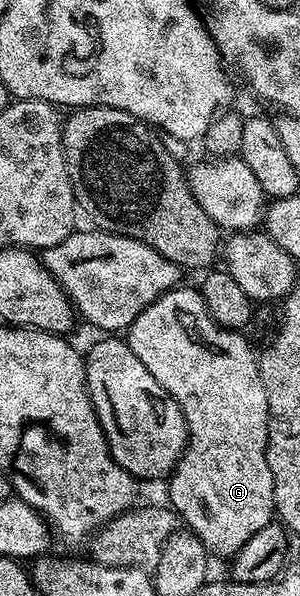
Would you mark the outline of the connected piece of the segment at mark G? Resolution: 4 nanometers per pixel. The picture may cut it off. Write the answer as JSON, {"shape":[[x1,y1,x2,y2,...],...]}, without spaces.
{"shape":[[184,288,171,289,168,293,163,293,154,303,150,303,150,307,146,307,146,311,142,311,142,315,138,315,138,319,134,319,134,323,128,326,126,340,130,351,134,351,134,355,138,355,138,359,142,359,142,367,146,367,146,371,150,371,150,375,154,375,154,379,158,379,160,386,176,400,184,416,184,422,188,425,188,444,185,445,184,454,180,456,180,461,176,464,176,468,172,470,170,480,167,482,167,484,169,483,168,497,172,500,169,501,171,508,176,510,181,522,187,526,192,536,197,537,202,542,209,554,216,556,217,553,220,557,231,559,244,546,246,539,250,539,250,535,262,531,262,527,273,524,276,512,274,479,270,475,270,467,268,466,266,387,262,387,262,375,260,374,257,350,252,350,251,343,244,338,245,334,235,329,224,329,213,319,206,307,206,303,202,299,199,288]]}

